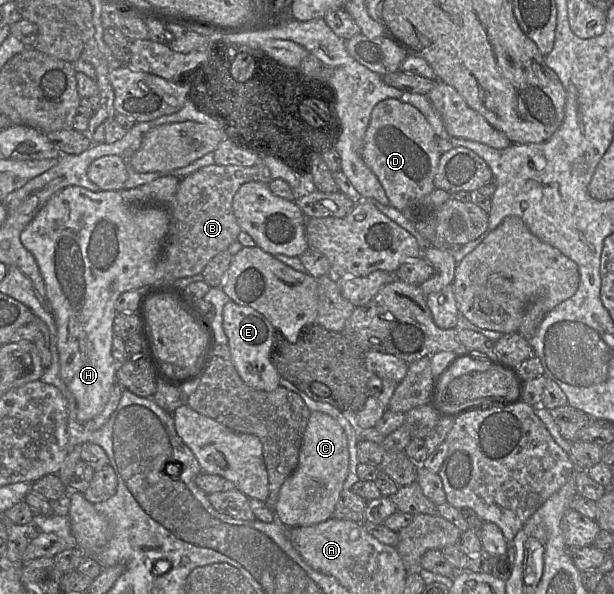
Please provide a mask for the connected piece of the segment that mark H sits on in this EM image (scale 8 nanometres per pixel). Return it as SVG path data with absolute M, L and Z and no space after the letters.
M161 176L147 184L122 190L91 191L68 186L54 194L20 234L23 246L32 253L43 277L46 296L55 314L60 376L77 404L81 423L98 416L105 408L116 382L118 363L112 355L115 302L124 292L139 290L155 281L155 270L168 234L168 206L180 184L179 178Z

